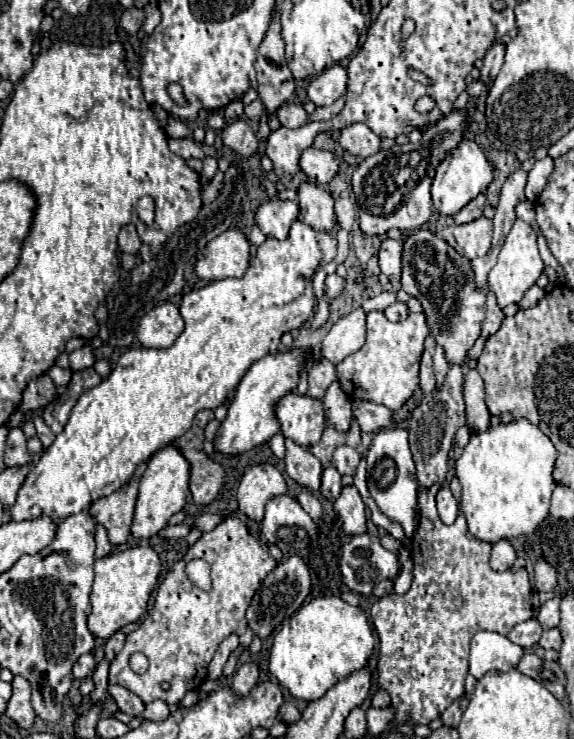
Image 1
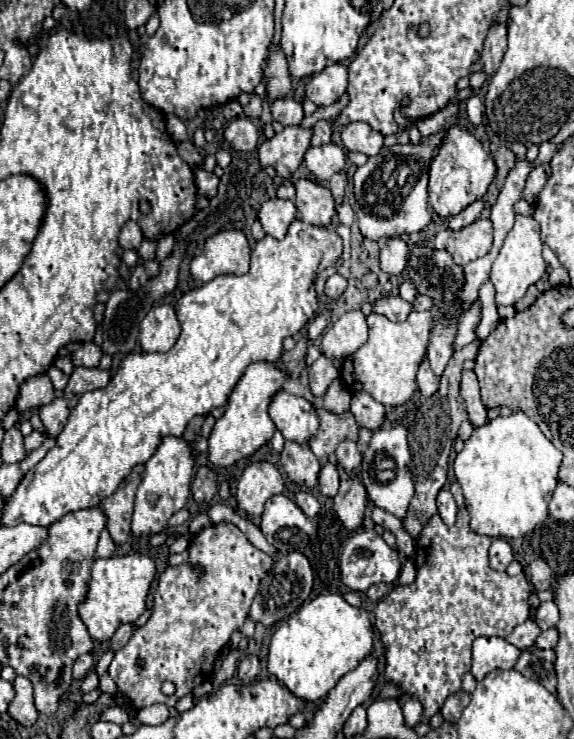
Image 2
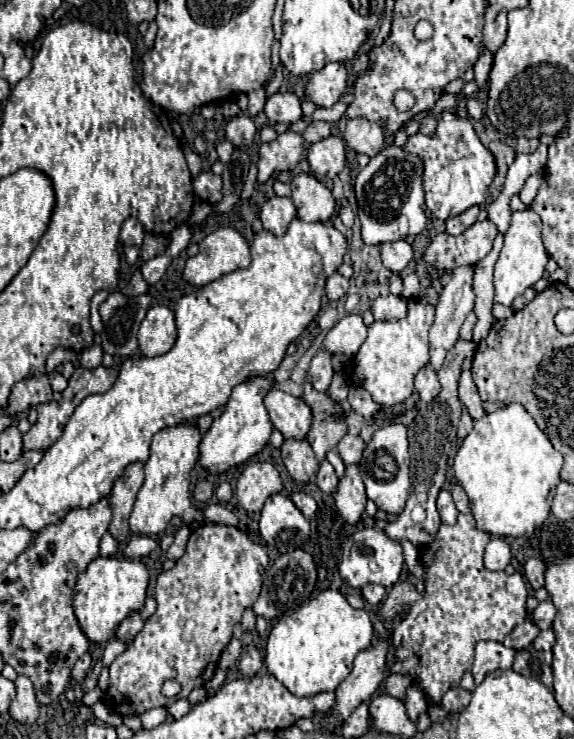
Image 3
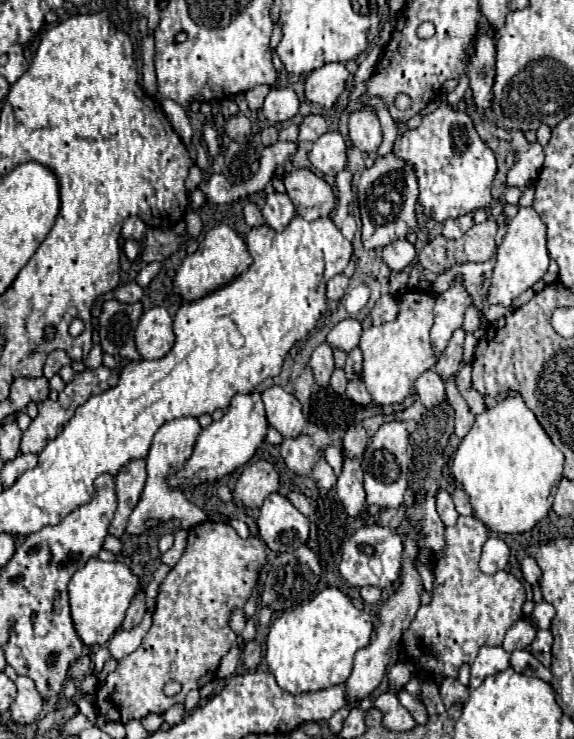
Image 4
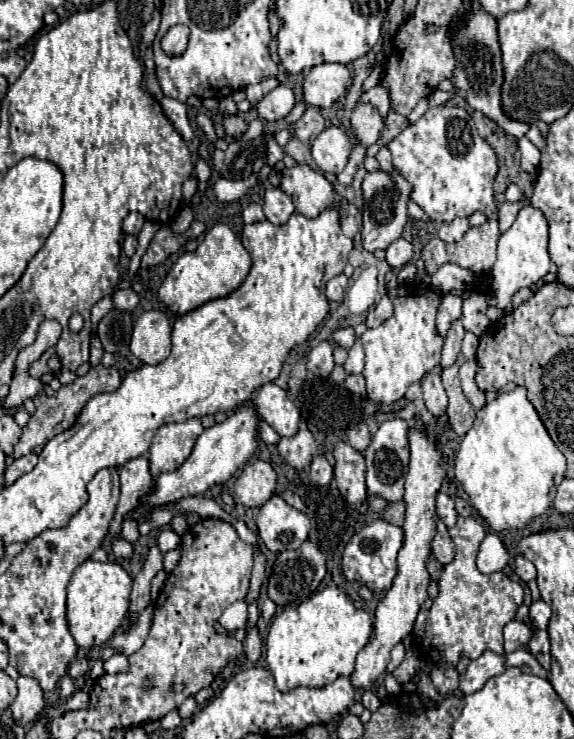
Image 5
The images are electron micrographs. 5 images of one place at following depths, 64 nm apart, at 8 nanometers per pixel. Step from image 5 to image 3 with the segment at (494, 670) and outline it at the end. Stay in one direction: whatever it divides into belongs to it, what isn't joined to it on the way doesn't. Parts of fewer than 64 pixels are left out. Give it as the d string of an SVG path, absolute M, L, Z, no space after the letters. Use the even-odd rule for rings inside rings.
M480 640L474 652L476 652L476 660L474 660L472 674L474 674L476 684L480 684L486 678L486 674L498 668L502 670L510 668L514 662L514 654L516 654L516 650L506 648L502 642L492 642L492 640Z

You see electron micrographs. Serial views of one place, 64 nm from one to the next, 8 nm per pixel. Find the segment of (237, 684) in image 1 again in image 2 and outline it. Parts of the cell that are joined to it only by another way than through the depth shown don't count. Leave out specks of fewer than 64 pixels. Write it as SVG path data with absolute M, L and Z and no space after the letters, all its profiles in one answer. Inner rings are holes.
M248 656L248 658L242 658L238 662L238 678L242 684L250 684L256 680L260 672L260 662L256 656Z

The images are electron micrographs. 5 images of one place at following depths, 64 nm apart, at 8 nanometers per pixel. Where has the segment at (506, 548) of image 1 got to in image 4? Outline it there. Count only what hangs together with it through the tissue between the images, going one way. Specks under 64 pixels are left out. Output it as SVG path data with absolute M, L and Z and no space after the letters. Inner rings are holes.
M490 536L482 548L482 558L480 558L480 568L486 574L494 574L502 570L510 560L510 550L506 542L498 536Z

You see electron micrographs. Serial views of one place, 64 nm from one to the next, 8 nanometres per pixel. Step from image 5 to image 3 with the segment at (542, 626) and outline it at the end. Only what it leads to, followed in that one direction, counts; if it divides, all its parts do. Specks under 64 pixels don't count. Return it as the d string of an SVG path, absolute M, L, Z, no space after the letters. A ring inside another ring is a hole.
M550 600L540 602L538 608L532 612L532 620L534 620L534 624L536 624L540 630L552 628L554 616L556 616L556 608L554 608L554 604L552 604Z

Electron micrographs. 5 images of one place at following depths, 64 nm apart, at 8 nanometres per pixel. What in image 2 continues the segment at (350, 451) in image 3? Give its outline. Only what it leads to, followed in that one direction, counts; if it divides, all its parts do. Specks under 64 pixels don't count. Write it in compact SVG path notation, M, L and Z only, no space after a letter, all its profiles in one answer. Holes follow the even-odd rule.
M352 440L340 442L334 456L336 456L338 466L342 466L348 474L352 474L352 470L356 470L360 466L360 462L362 462L362 454L358 452L356 442L352 442Z

